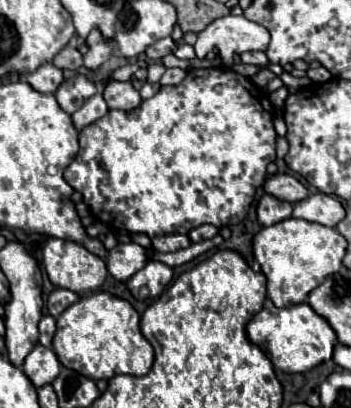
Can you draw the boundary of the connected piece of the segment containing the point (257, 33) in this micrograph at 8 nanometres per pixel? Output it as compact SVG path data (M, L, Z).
M222 16L212 20L202 32L198 32L198 40L194 44L196 56L206 58L208 52L218 48L218 54L224 62L224 67L234 65L234 55L248 50L266 52L270 44L270 34L260 24L246 20L244 16Z

